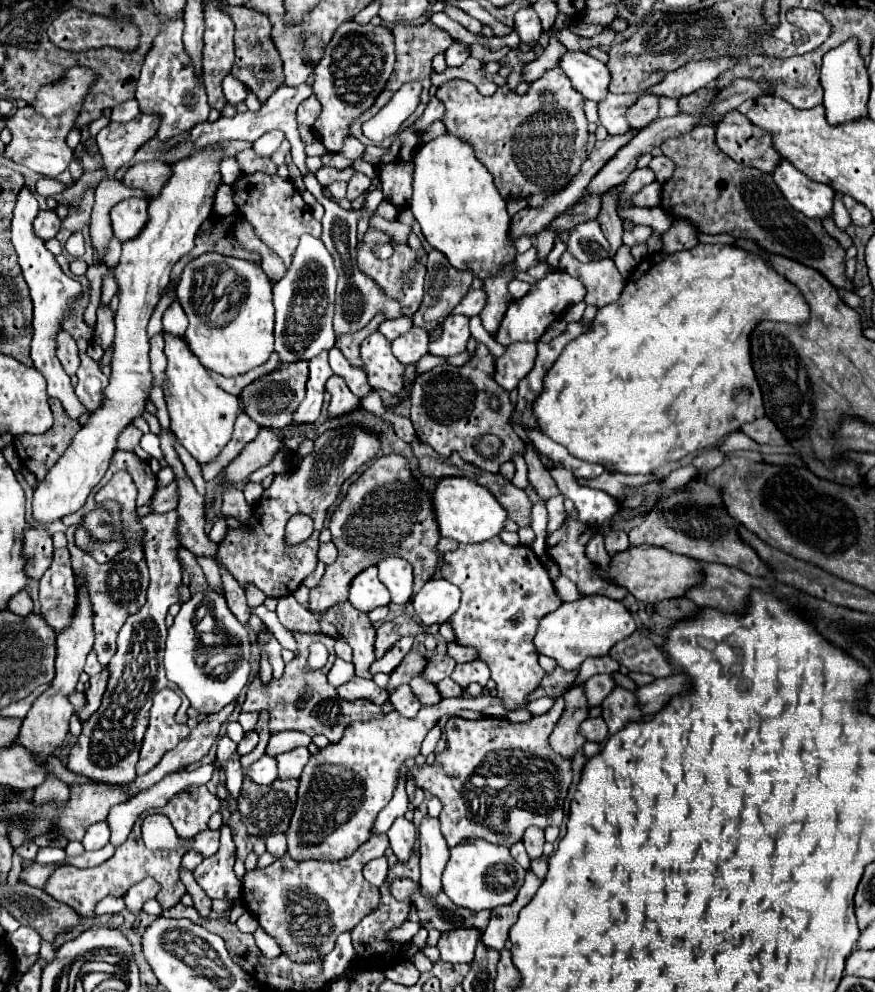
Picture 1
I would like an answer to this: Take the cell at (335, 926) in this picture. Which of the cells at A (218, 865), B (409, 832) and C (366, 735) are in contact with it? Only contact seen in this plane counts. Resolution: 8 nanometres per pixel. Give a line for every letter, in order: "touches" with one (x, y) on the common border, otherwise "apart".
A: touches (241, 891)
B: touches (389, 838)
C: touches (328, 860)

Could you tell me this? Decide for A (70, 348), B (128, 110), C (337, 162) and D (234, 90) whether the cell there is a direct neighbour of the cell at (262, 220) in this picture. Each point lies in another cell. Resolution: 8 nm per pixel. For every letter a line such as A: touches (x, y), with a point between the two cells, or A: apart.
A: apart
B: apart
C: apart
D: apart

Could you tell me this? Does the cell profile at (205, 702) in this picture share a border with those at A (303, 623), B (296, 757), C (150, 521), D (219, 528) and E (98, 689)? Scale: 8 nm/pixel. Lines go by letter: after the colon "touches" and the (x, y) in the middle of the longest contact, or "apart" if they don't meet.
A: apart
B: apart
C: touches (164, 667)
D: apart
E: apart

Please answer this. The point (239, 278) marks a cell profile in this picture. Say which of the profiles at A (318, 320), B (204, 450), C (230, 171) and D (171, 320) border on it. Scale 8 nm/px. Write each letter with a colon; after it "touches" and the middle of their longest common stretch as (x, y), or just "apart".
A: touches (274, 318)
B: touches (194, 354)
C: apart
D: touches (185, 314)

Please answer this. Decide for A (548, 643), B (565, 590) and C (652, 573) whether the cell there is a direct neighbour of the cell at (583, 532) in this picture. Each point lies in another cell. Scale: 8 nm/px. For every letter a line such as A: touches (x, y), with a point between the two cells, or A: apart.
A: touches (601, 594)
B: touches (571, 582)
C: touches (624, 587)

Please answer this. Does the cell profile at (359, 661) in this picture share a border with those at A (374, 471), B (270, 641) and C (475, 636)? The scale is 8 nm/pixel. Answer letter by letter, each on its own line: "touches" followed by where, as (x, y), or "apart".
A: touches (329, 607)
B: apart
C: apart

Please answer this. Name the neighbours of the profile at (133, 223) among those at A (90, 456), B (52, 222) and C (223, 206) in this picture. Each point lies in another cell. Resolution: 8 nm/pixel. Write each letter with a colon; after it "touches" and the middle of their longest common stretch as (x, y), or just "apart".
A: touches (142, 226)
B: apart
C: apart

